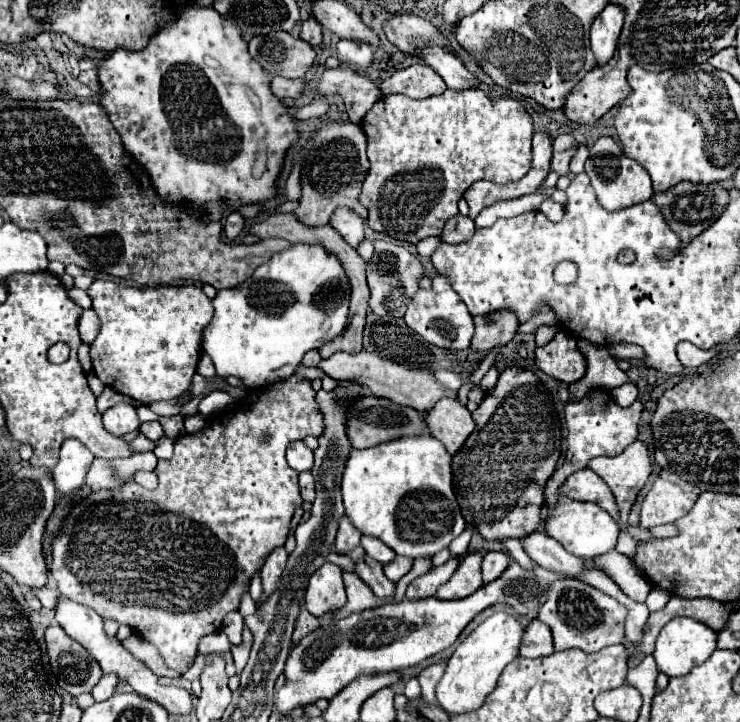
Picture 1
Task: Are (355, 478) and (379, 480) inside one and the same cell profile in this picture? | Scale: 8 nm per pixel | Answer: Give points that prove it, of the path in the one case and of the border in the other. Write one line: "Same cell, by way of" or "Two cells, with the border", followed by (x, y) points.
Same cell, by way of (367, 481)

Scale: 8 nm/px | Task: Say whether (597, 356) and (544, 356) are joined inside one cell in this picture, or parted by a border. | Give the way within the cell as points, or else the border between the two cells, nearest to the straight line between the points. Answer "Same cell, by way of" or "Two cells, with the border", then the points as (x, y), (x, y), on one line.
Two cells, with the border (568, 386), (585, 377), (587, 370), (587, 362), (579, 351), (578, 340)

